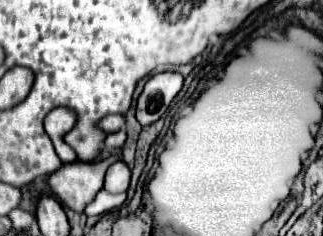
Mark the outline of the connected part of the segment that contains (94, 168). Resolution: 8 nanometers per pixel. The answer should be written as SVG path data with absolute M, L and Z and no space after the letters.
M102 160L70 162L50 174L48 184L60 202L68 204L68 208L76 212L82 212L82 208L90 204L90 200L94 200L98 190L104 186L104 174L106 170L102 170Z

